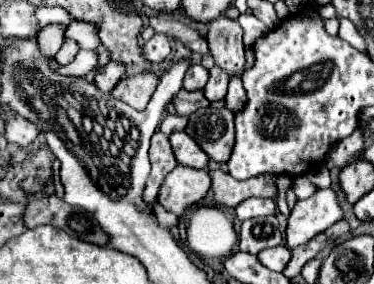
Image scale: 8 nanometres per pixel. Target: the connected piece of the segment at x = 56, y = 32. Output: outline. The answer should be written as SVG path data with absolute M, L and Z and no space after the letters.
M49 24L38 34L38 45L45 56L53 57L62 46L67 26Z

